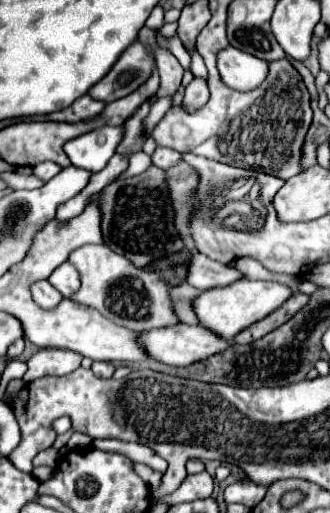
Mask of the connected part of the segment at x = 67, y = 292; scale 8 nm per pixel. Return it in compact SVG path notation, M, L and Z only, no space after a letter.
M65 262L63 266L55 268L55 272L49 276L49 282L67 298L79 288L81 276L79 276L77 268L71 262Z

